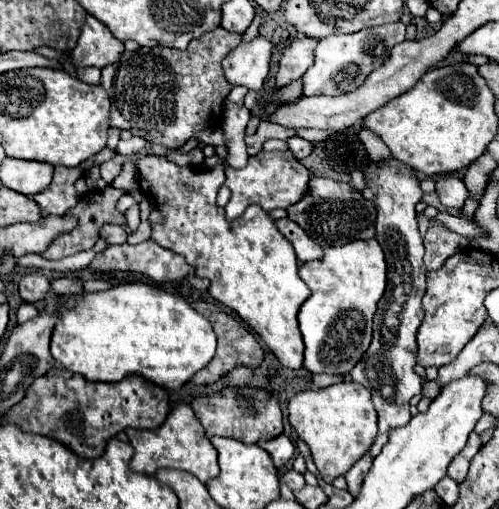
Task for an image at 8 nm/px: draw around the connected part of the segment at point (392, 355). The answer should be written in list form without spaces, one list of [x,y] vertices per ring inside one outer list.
[[[389,157],[385,161],[369,161],[369,165],[363,171],[365,177],[365,189],[361,191],[365,199],[373,201],[377,209],[377,235],[375,239],[383,247],[385,261],[387,261],[387,289],[383,293],[383,299],[377,305],[375,323],[373,323],[373,341],[371,347],[365,353],[365,359],[371,355],[379,355],[381,363],[389,363],[391,373],[375,369],[367,369],[367,365],[355,365],[351,371],[353,381],[361,383],[369,389],[375,411],[379,415],[379,433],[375,437],[375,443],[371,445],[369,453],[377,455],[383,445],[389,441],[389,431],[395,427],[401,427],[409,423],[409,401],[413,395],[421,393],[423,379],[415,373],[417,363],[417,329],[425,317],[421,299],[427,289],[427,269],[423,265],[423,243],[417,229],[417,213],[415,205],[421,199],[423,191],[419,187],[419,179],[409,165],[401,165],[395,157]]]

